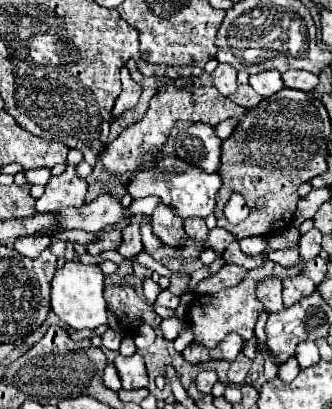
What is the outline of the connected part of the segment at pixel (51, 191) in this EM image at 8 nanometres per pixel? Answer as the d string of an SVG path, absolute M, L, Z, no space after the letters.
M67 164L67 170L51 178L45 186L45 194L37 200L37 212L57 212L65 206L83 206L87 194L87 182L75 174L75 166Z

